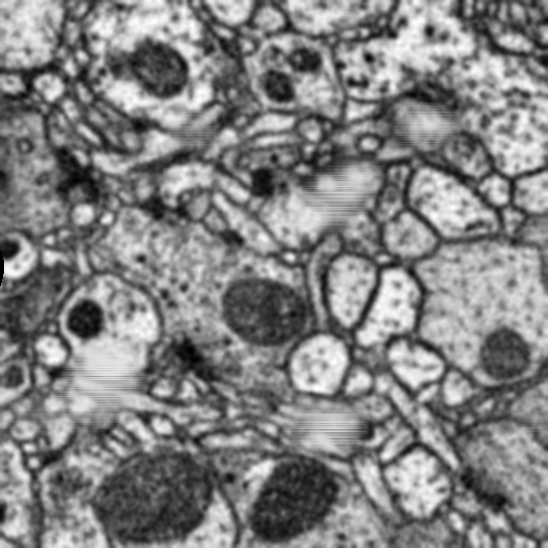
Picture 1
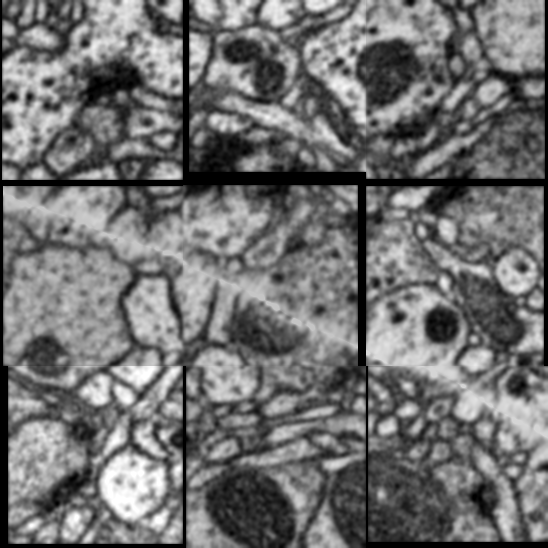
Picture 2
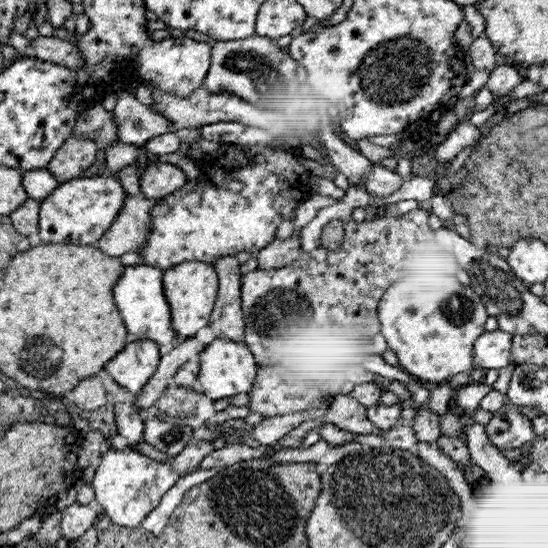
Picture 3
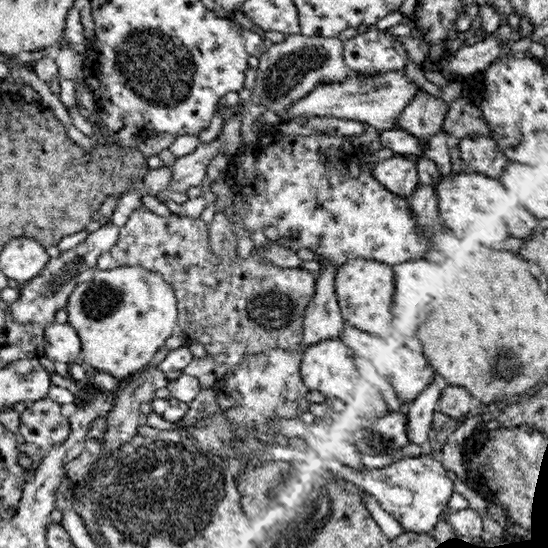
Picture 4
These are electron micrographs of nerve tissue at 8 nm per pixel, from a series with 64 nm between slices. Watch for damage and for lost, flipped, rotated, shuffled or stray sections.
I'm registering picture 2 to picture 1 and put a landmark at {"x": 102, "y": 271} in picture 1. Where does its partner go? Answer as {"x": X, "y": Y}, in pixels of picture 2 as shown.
{"x": 428, "y": 282}

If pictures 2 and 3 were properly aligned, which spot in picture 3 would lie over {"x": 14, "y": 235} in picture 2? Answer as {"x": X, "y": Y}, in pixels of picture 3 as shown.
{"x": 8, "y": 231}

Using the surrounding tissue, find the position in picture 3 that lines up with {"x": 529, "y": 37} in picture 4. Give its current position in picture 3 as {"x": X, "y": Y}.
{"x": 22, "y": 42}

